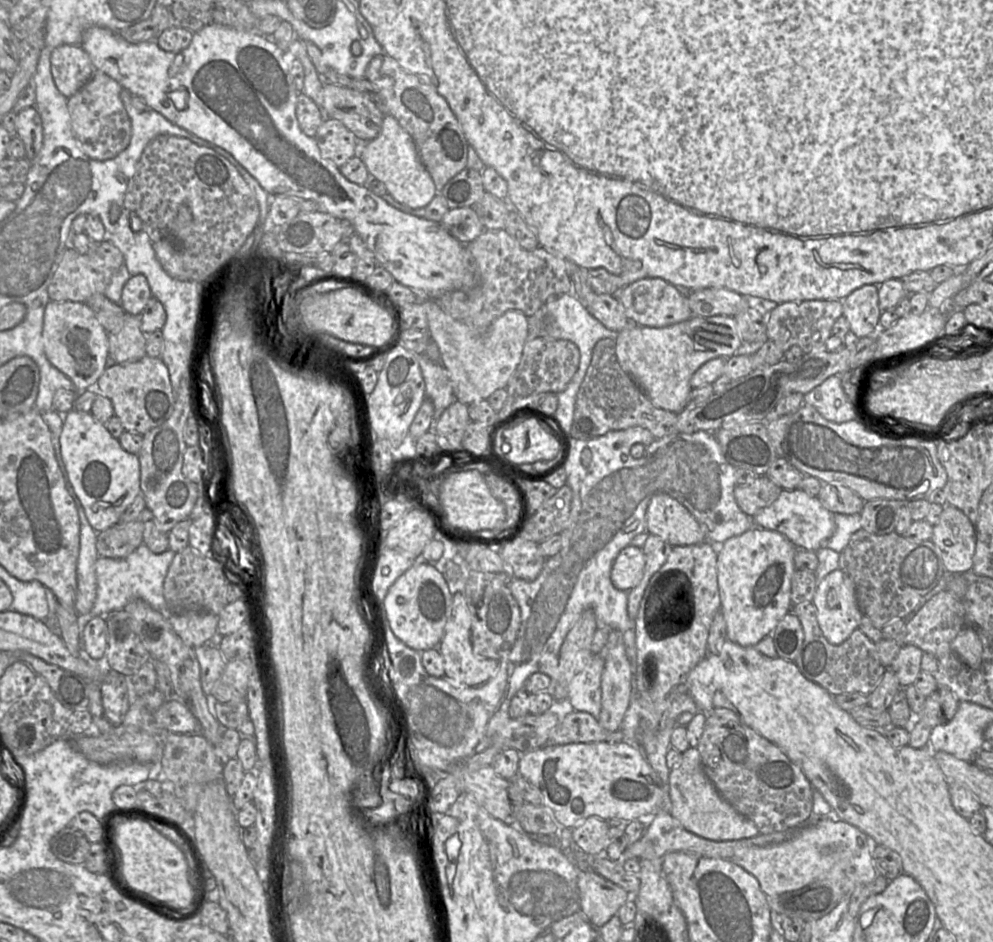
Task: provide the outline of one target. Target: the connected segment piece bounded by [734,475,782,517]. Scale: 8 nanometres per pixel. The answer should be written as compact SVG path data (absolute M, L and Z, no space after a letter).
M762 475L748 485L736 486L734 497L739 508L753 517L761 509L771 505L781 491L782 488L775 485L766 475Z

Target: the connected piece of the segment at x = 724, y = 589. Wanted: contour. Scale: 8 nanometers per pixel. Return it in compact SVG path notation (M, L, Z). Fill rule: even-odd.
M753 527L733 536L717 549L717 580L721 600L721 613L726 623L727 638L743 647L756 645L769 635L778 622L790 612L791 581L794 573L794 556L798 548L779 532Z

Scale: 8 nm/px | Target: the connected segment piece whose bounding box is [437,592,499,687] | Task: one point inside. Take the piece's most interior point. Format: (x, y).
(460, 663)

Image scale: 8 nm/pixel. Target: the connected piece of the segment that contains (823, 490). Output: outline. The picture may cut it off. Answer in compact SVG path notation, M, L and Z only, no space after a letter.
M822 483L817 494L822 506L831 513L859 514L865 501L842 485Z

